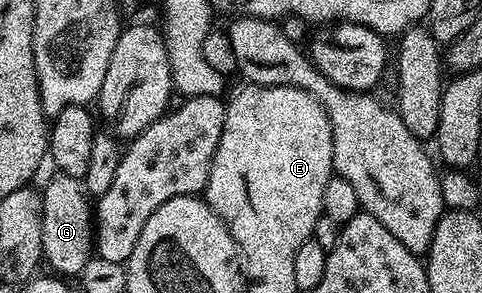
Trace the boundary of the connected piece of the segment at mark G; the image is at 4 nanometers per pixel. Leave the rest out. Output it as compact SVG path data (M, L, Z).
M52 175L52 180L41 188L43 217L41 218L41 246L43 260L51 263L60 277L78 277L85 262L93 255L93 204L78 176Z

